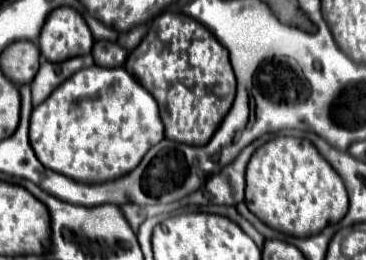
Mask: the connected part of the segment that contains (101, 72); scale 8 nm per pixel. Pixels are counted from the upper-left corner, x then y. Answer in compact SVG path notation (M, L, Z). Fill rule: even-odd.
M86 67L66 79L44 103L34 107L30 119L30 145L40 159L40 163L56 173L62 173L80 183L102 183L112 181L130 173L146 155L146 151L164 139L164 125L158 115L158 105L154 97L126 73L124 67L106 69L106 67ZM146 107L146 113L140 119L140 109Z

